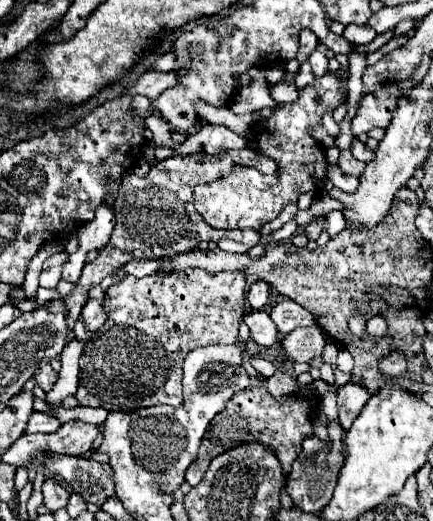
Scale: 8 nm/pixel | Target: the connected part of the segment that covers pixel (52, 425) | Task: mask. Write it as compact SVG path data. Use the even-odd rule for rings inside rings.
M33 413L27 423L27 433L53 433L61 423L55 417L47 417L43 413Z

